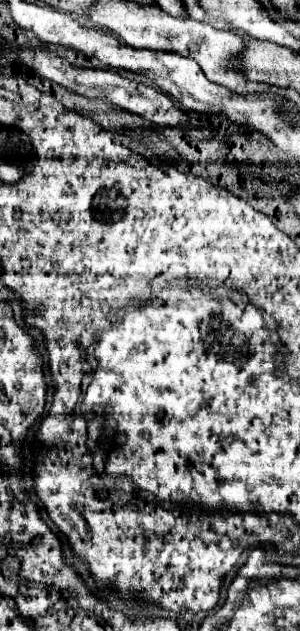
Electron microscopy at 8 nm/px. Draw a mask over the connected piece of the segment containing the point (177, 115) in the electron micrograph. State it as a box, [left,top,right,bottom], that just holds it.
[16,49,188,127]

